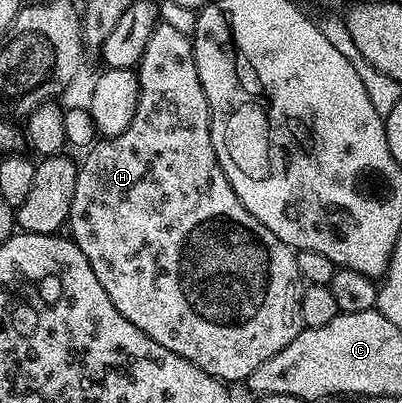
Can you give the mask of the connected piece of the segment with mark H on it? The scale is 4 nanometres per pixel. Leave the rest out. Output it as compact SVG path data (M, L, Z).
M166 20L159 21L152 32L152 36L148 36L148 44L144 44L142 60L136 67L136 73L138 76L138 103L128 128L124 128L124 132L120 132L120 136L115 138L95 141L94 145L85 151L84 157L86 159L81 159L78 179L76 180L76 196L72 196L72 208L70 209L70 221L68 223L69 237L80 248L80 252L84 252L88 264L92 264L92 272L96 272L96 280L100 280L104 292L108 292L108 300L112 300L112 304L116 304L116 312L120 312L120 316L124 316L124 320L132 320L132 324L136 324L136 328L140 328L140 332L144 332L144 336L152 336L152 340L156 340L156 344L164 344L164 348L168 348L168 352L176 352L176 356L184 356L192 364L196 364L201 370L208 372L208 376L219 378L221 382L227 384L233 384L233 382L245 383L249 374L256 372L256 368L260 368L260 364L264 364L264 360L268 360L268 356L276 356L276 352L288 348L288 344L292 344L292 340L296 340L296 336L304 329L300 316L300 300L304 289L304 279L298 267L298 255L291 246L284 244L272 231L264 228L264 224L260 224L260 220L256 220L256 216L252 216L252 212L248 212L248 208L244 208L244 204L236 196L232 184L228 184L228 176L224 172L224 168L220 168L220 160L216 160L216 148L212 148L208 96L204 96L204 88L200 84L200 72L196 72L194 44L191 35L187 31L185 34L184 31L177 30L172 23L166 22Z

